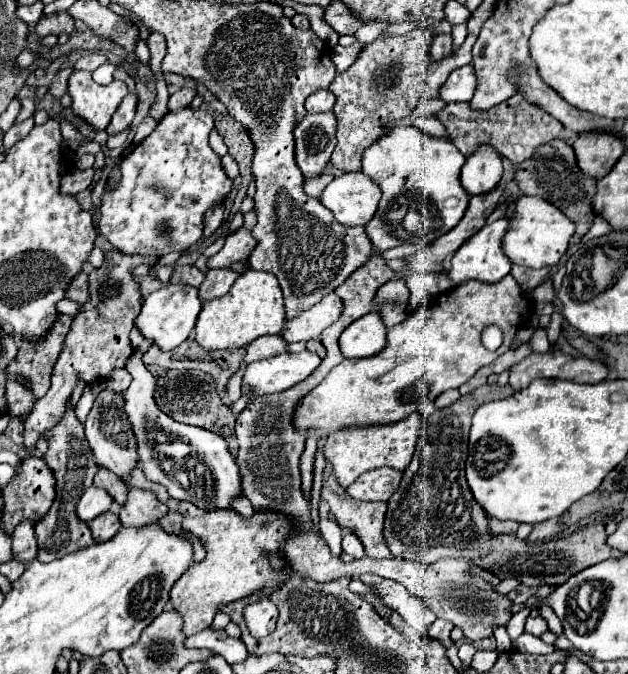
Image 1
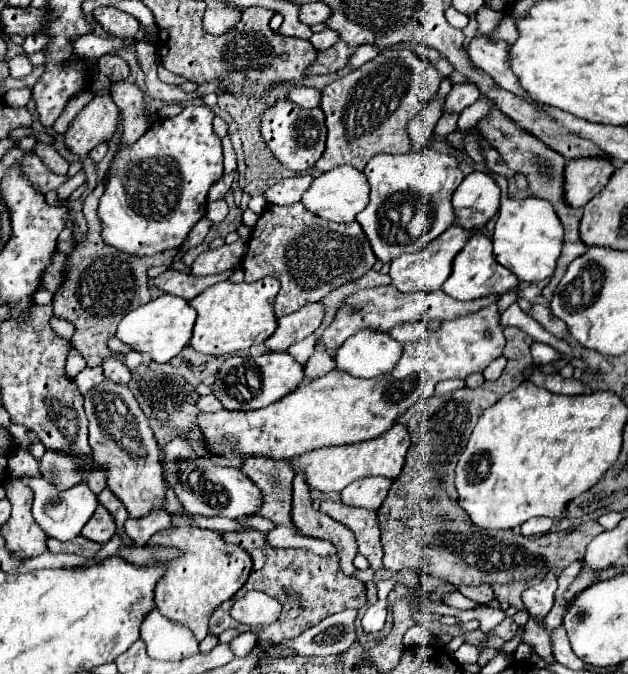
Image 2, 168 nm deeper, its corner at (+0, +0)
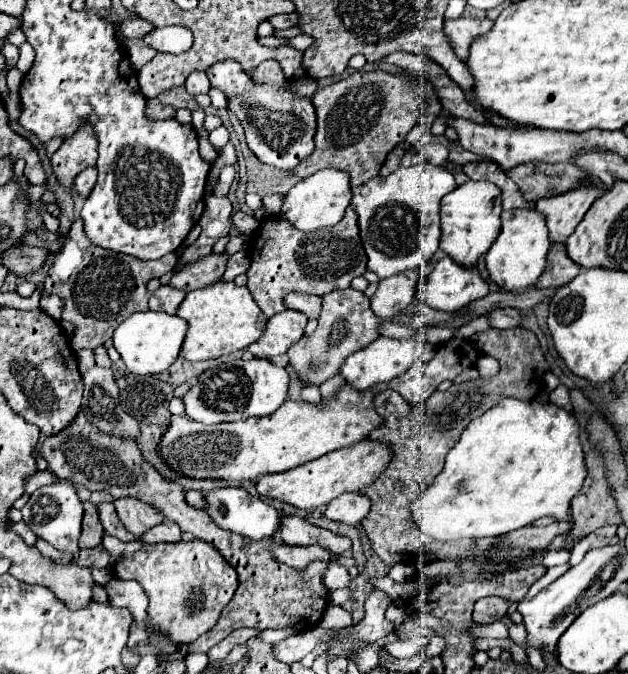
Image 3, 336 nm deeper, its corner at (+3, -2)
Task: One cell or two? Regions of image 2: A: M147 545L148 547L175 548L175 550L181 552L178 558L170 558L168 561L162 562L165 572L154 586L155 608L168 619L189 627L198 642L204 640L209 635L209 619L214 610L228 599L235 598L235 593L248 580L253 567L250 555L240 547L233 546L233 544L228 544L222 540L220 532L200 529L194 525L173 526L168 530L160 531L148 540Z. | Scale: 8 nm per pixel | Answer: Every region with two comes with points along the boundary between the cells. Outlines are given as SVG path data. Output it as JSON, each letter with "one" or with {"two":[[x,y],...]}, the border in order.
{"A":"one"}

